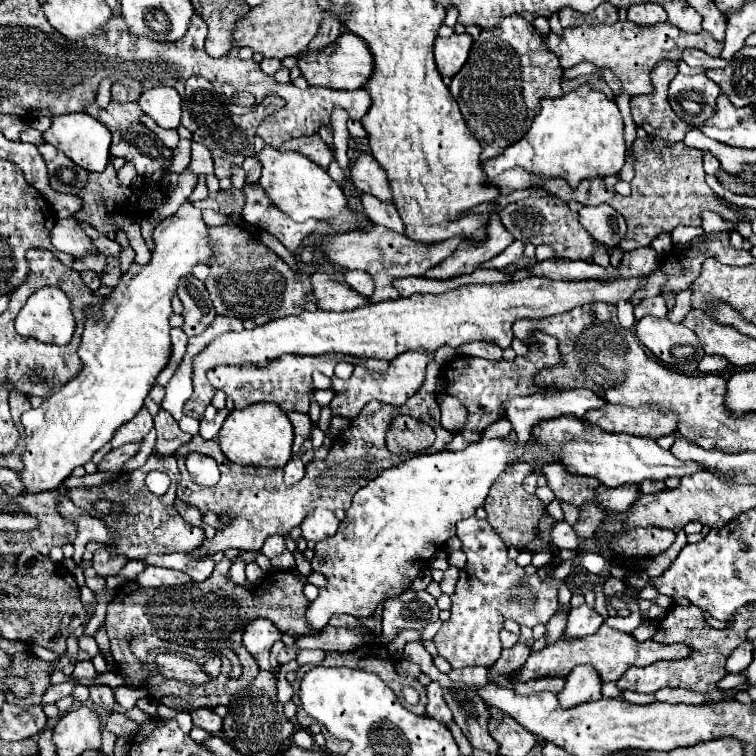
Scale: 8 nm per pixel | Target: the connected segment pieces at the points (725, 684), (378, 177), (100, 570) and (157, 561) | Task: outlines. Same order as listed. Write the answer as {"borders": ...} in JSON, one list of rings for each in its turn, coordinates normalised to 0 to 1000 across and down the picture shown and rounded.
{"borders":[[[[981,890],[976,892],[963,892],[959,894],[952,902],[950,902],[948,907],[951,911],[963,913],[970,911],[975,907],[979,907],[987,902],[987,896]]],[[[489,204],[474,206],[474,212],[463,222],[463,235],[474,251],[497,259],[503,267],[519,270],[519,251],[513,243],[513,233],[508,230],[508,222]]],[[[138,722],[135,725],[130,725],[127,730],[124,730],[124,738],[122,738],[122,751],[124,751],[124,757],[130,759],[130,762],[153,762],[164,749],[167,749],[167,743],[169,743],[169,738],[167,735],[159,735],[159,733],[153,733],[153,735],[148,735]]],[[[196,733],[188,738],[193,749],[217,749],[217,751],[233,751],[246,757],[257,770],[272,767],[283,754],[283,741],[275,735],[254,738],[251,733]]]]}

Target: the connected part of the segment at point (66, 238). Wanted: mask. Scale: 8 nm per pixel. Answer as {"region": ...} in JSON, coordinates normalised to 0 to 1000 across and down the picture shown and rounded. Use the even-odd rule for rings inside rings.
{"region":[[[98,288],[77,291],[74,299],[66,307],[66,317],[69,317],[69,325],[74,331],[87,333],[87,336],[93,336],[98,341],[114,339],[116,333],[127,333],[127,325],[111,310],[111,304],[101,296]]]}

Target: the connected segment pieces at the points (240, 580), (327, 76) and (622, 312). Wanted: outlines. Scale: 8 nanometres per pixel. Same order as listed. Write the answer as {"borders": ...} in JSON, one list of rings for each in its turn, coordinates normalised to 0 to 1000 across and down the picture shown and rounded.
{"borders":[[[[315,741],[307,746],[304,751],[304,765],[310,767],[310,772],[315,775],[325,775],[325,762],[323,762],[323,741]]],[[[460,42],[452,45],[450,53],[439,63],[429,63],[423,69],[399,69],[394,74],[394,87],[399,93],[399,101],[410,108],[410,114],[426,114],[437,119],[474,119],[481,116],[481,111],[489,106],[495,95],[492,69],[476,48]]],[[[821,397],[815,405],[817,410],[816,418],[821,431],[831,435],[837,434],[841,425],[836,401],[833,398]]]]}

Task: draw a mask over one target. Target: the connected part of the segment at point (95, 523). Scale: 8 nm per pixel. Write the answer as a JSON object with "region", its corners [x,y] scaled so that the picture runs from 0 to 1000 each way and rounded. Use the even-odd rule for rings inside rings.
{"region":[[[85,659],[79,664],[79,677],[103,693],[103,709],[97,717],[98,734],[95,737],[101,746],[110,742],[110,725],[116,717],[130,717],[138,722],[148,720],[148,709],[153,709],[153,706],[148,706],[148,698],[143,698],[135,685],[119,683],[114,675],[98,669],[93,661],[85,661]]]}

